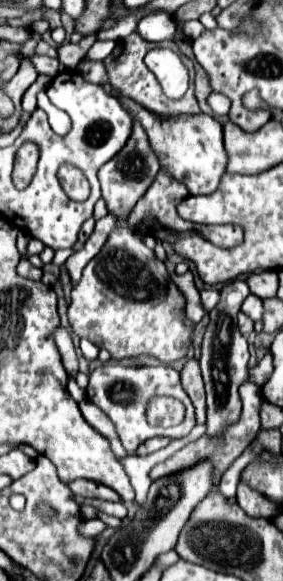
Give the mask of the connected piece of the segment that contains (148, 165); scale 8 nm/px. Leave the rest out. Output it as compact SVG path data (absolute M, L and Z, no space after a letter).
M135 122L133 134L131 134L129 142L125 144L125 148L115 158L111 158L107 164L103 164L101 170L99 170L101 192L103 192L103 200L105 200L107 208L109 208L109 214L125 220L129 216L129 210L133 210L137 200L153 184L157 172L159 172L159 160L157 160L157 156L153 154L151 146L149 146L145 130L141 128L139 122Z

